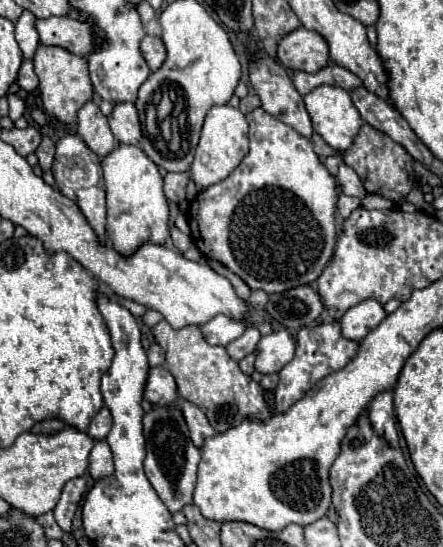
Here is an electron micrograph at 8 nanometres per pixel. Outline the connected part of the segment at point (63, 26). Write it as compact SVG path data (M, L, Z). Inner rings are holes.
M38 18L36 30L40 36L40 44L44 46L60 46L72 54L86 56L90 54L90 46L94 46L94 34L90 34L90 26L82 20L72 18Z

